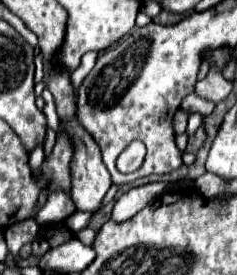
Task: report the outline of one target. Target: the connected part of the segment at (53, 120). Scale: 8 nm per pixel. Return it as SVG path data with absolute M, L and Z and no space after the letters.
M47 88L43 90L43 100L45 100L43 114L45 114L45 118L47 118L47 124L49 124L55 132L59 132L59 116L57 116L57 110L55 110L55 98L53 98L53 94L51 94Z

